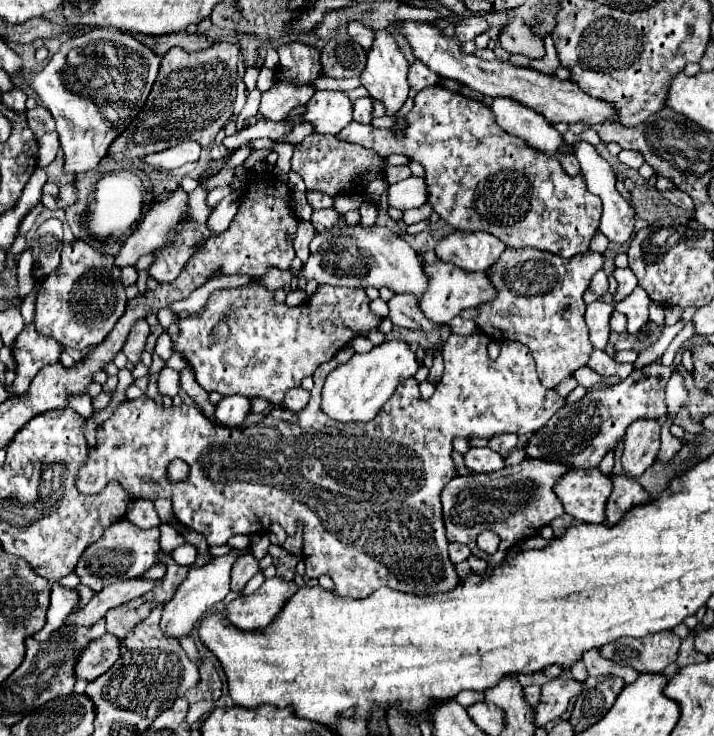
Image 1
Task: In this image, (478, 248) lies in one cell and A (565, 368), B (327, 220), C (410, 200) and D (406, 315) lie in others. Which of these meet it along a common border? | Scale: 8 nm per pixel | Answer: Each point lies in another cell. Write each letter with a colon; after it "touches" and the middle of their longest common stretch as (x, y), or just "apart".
A: touches (497, 260)
B: apart
C: apart
D: apart

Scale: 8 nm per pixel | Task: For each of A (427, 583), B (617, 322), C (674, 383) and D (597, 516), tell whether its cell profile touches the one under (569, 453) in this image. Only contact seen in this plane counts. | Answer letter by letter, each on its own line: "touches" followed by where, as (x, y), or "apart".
A: touches (549, 418)
B: apart
C: touches (665, 393)
D: touches (583, 467)

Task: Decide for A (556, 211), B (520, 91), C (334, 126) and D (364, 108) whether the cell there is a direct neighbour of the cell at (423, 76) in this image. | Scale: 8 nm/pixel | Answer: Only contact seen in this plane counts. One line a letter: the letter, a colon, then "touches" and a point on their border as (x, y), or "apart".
A: touches (427, 86)
B: touches (427, 66)
C: apart
D: apart

